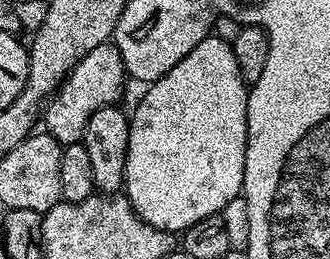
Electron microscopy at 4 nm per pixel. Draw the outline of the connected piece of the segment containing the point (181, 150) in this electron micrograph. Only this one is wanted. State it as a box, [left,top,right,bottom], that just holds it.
[124,36,248,232]

